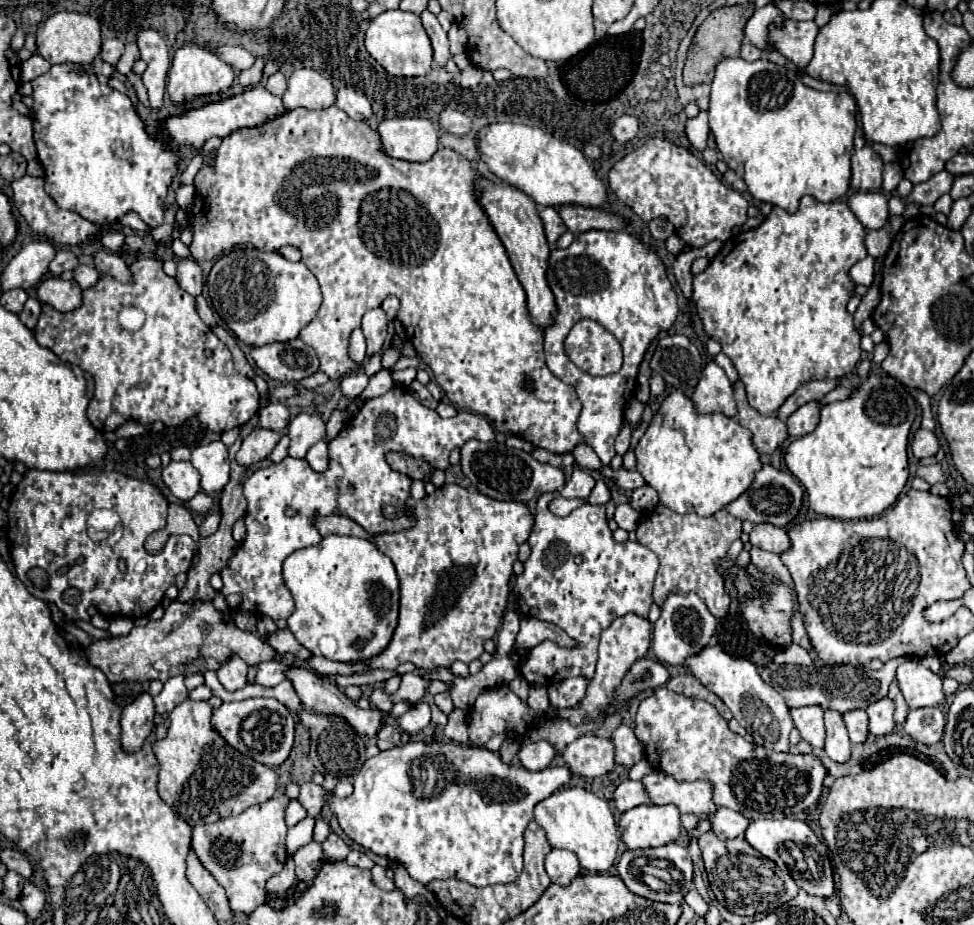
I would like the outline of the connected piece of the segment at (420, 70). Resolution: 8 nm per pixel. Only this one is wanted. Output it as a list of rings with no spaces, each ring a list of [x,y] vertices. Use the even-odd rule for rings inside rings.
[[[386,11],[370,21],[366,31],[368,53],[390,73],[402,77],[428,75],[432,65],[432,45],[420,23],[420,17],[410,11]]]

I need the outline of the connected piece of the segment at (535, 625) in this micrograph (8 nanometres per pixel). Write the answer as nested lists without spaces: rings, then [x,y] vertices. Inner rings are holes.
[[[522,617],[520,633],[516,637],[514,647],[532,649],[532,647],[536,647],[542,641],[554,641],[560,647],[576,647],[576,641],[566,631],[562,631],[560,627],[556,627],[556,625],[548,623],[548,621]]]

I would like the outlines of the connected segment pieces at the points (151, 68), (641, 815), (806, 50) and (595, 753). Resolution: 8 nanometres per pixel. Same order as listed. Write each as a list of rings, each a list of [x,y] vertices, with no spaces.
[[[140,31],[138,49],[140,49],[140,57],[148,65],[146,71],[140,77],[142,77],[142,83],[148,89],[150,105],[154,109],[160,109],[162,107],[162,97],[164,97],[164,91],[166,91],[168,67],[170,67],[168,47],[156,31]]]
[[[640,805],[620,817],[622,841],[628,849],[662,847],[680,835],[680,811],[676,805]]]
[[[786,19],[780,29],[772,27],[770,39],[778,49],[778,53],[792,59],[798,67],[804,69],[808,65],[808,59],[812,59],[812,43],[816,39],[816,31],[818,27],[814,21],[798,23]]]
[[[592,733],[572,741],[564,753],[564,763],[574,775],[582,777],[600,777],[614,769],[614,743],[612,739],[596,737]]]

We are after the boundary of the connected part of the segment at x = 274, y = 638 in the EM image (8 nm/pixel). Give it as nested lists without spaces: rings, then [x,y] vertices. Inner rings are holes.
[[[278,631],[278,633],[270,635],[266,641],[268,641],[272,647],[276,647],[276,651],[280,651],[282,655],[290,653],[290,655],[294,655],[294,657],[300,659],[300,661],[308,661],[308,659],[312,657],[312,653],[310,653],[306,647],[302,647],[290,631]]]

